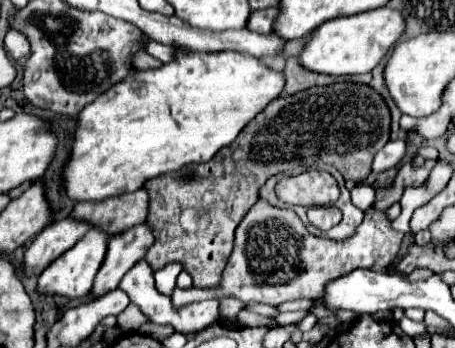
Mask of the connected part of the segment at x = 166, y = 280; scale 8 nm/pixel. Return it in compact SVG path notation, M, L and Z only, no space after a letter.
M170 263L166 265L164 269L160 269L158 273L154 273L154 279L156 279L156 289L164 295L172 295L174 287L176 287L176 277L178 273L182 271L182 265L180 263Z

